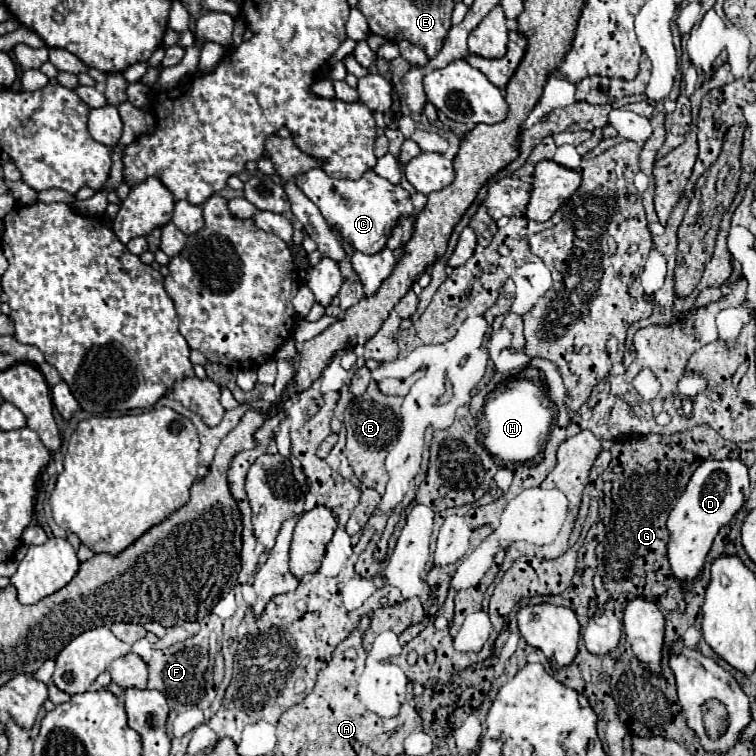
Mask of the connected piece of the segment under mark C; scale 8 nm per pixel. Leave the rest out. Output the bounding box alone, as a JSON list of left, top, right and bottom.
[295,167,413,255]

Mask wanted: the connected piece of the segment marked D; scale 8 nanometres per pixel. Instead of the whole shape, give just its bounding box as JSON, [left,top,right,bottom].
[667,459,749,581]

